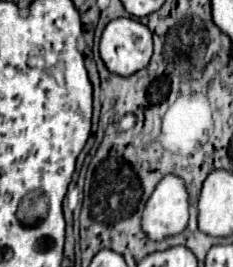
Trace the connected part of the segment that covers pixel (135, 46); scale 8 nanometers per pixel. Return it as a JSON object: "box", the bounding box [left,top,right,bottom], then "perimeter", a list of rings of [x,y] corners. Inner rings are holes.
{"box":[100,17,152,75],"perimeter":[[[134,17],[110,21],[100,39],[100,57],[116,75],[144,69],[152,57],[152,33]]]}

